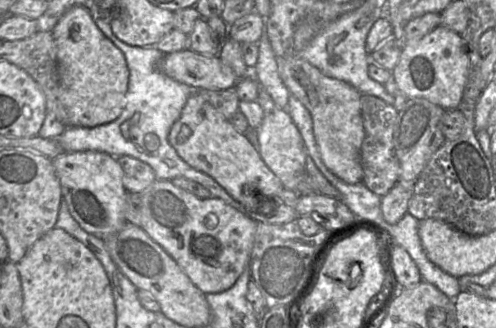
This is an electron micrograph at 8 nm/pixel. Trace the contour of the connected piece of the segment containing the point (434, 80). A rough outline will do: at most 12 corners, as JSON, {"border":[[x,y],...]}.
{"border":[[459,33],[403,41],[392,70],[408,98],[458,109],[469,78]]}

